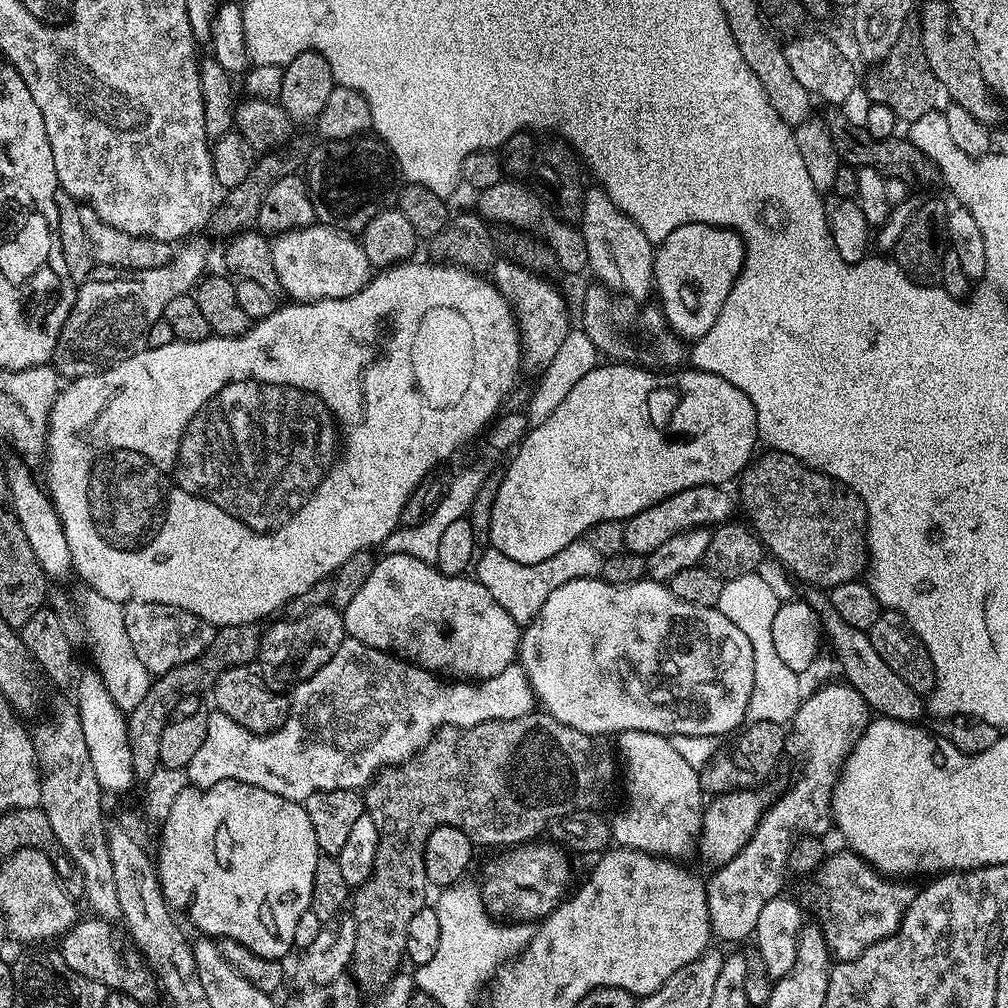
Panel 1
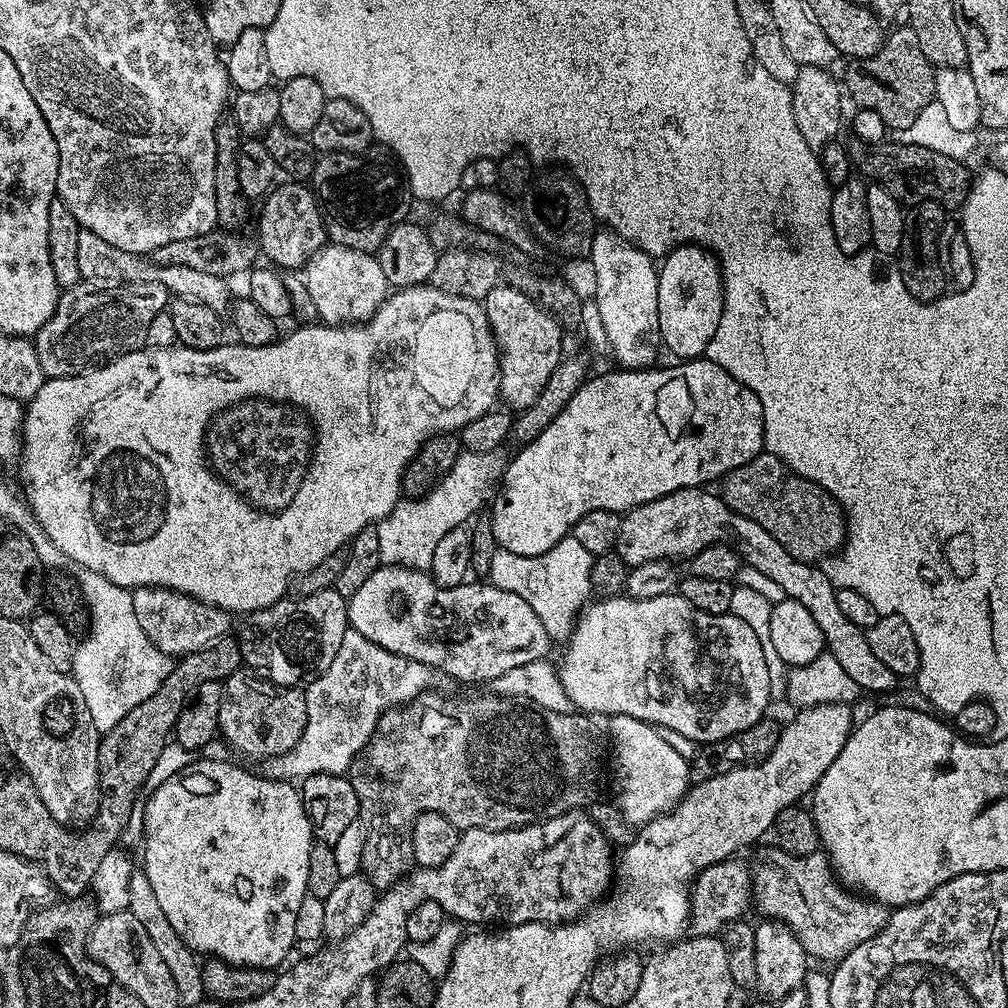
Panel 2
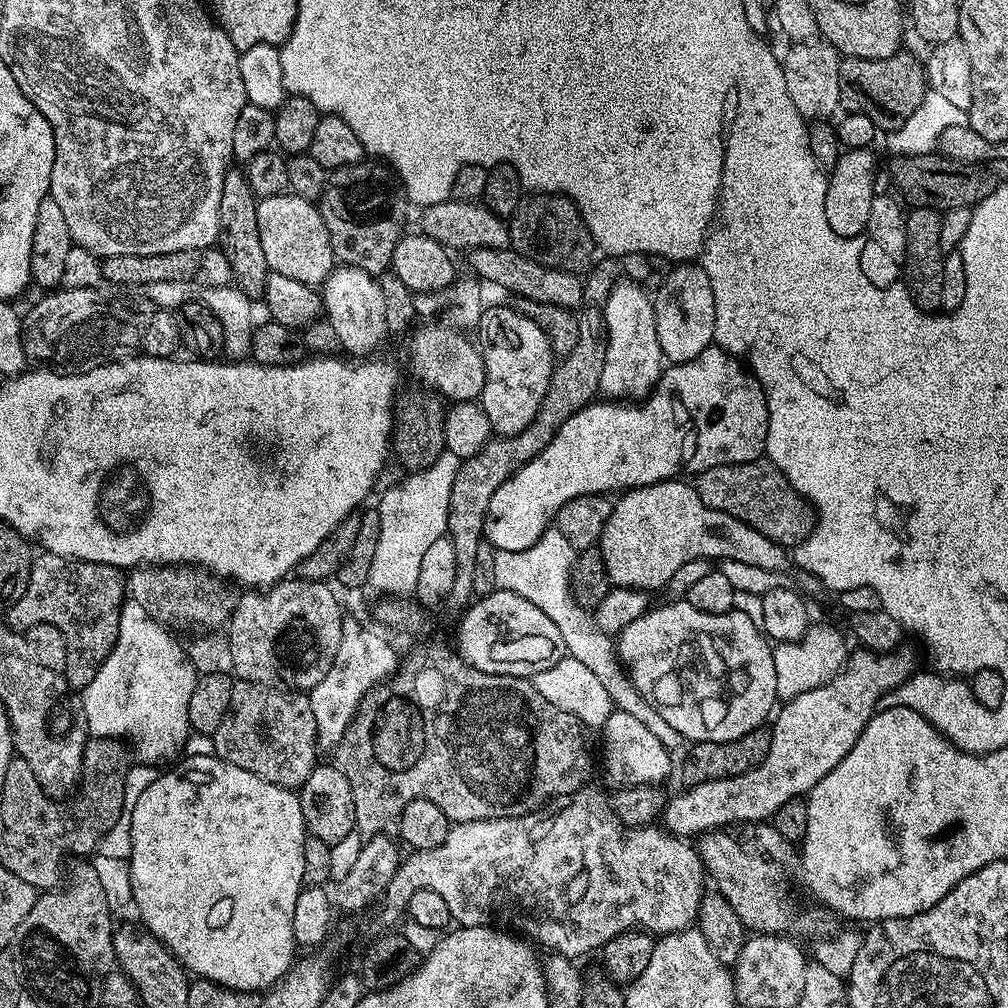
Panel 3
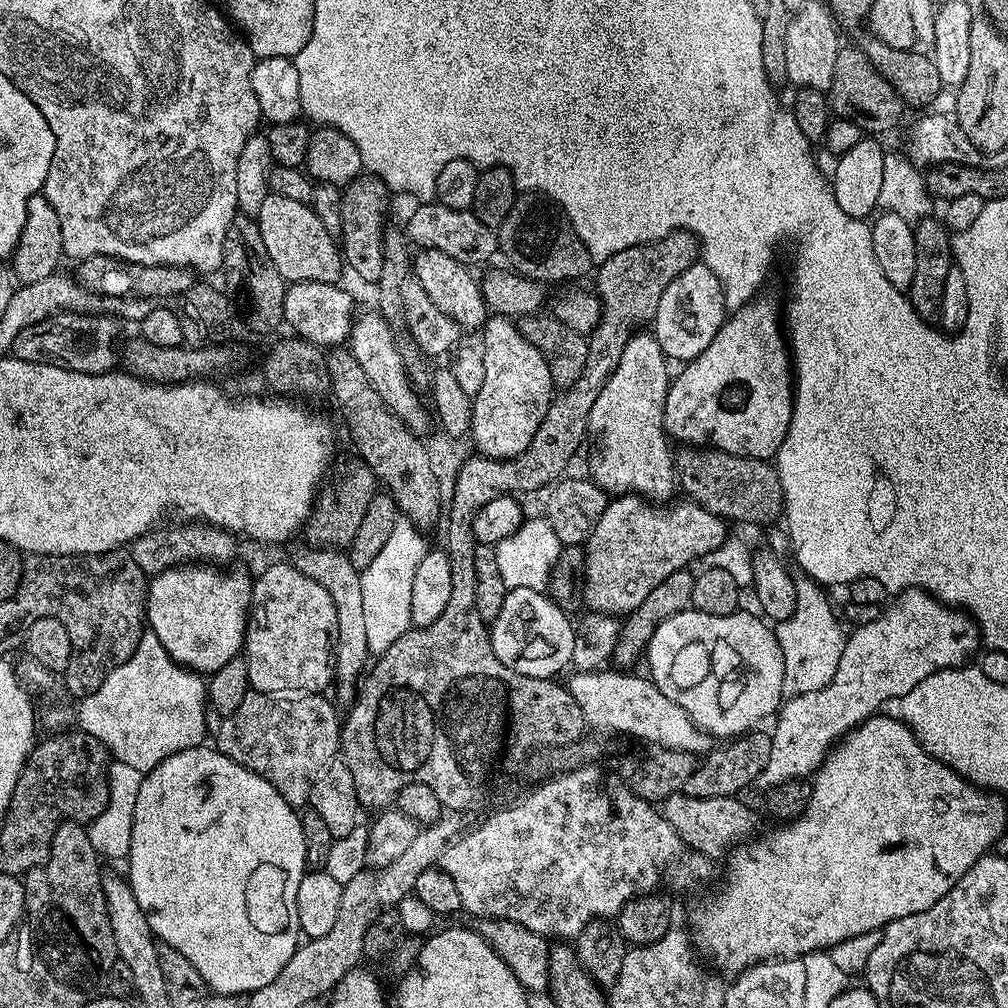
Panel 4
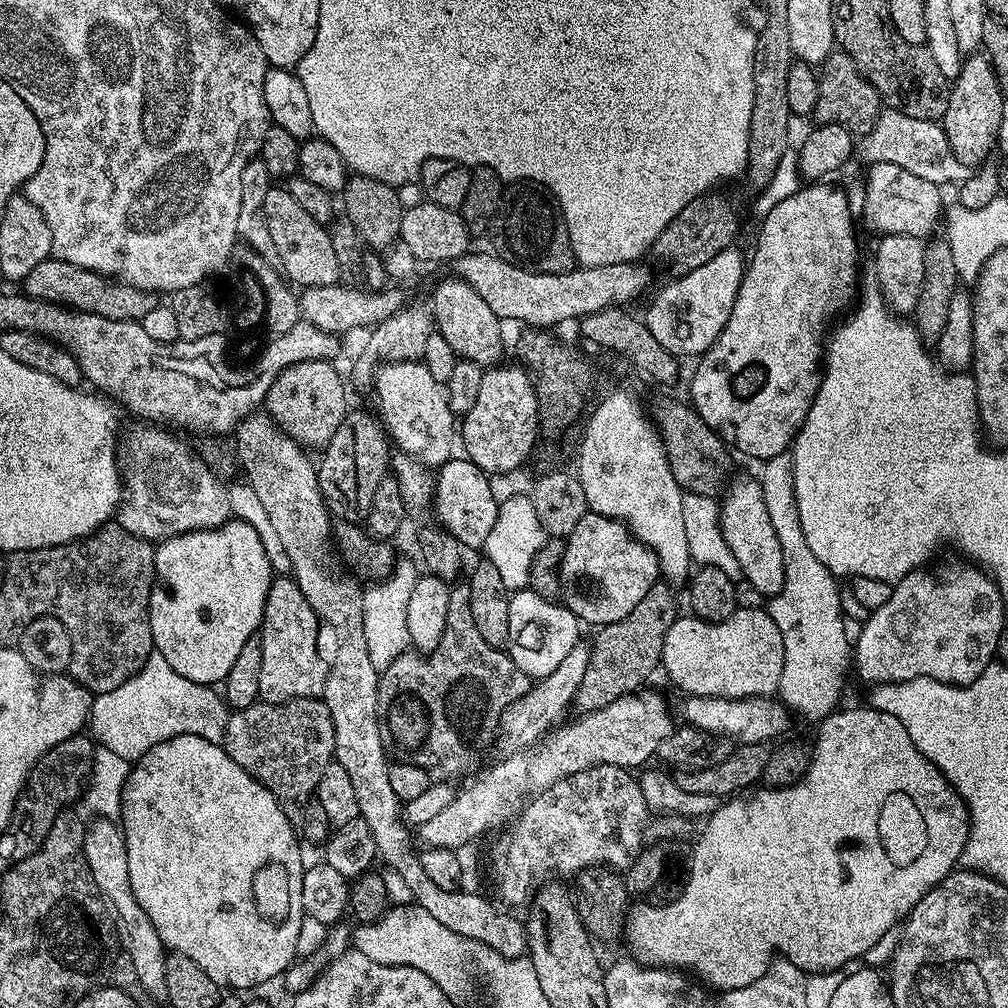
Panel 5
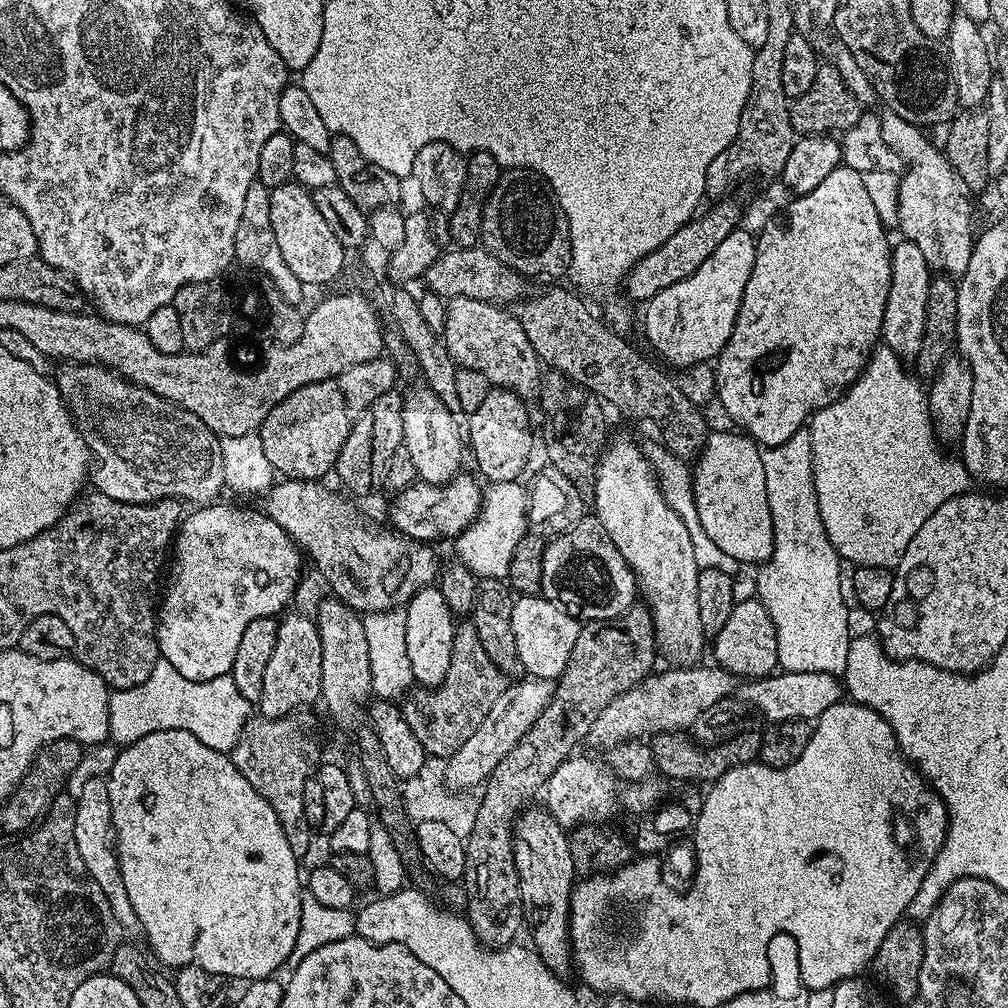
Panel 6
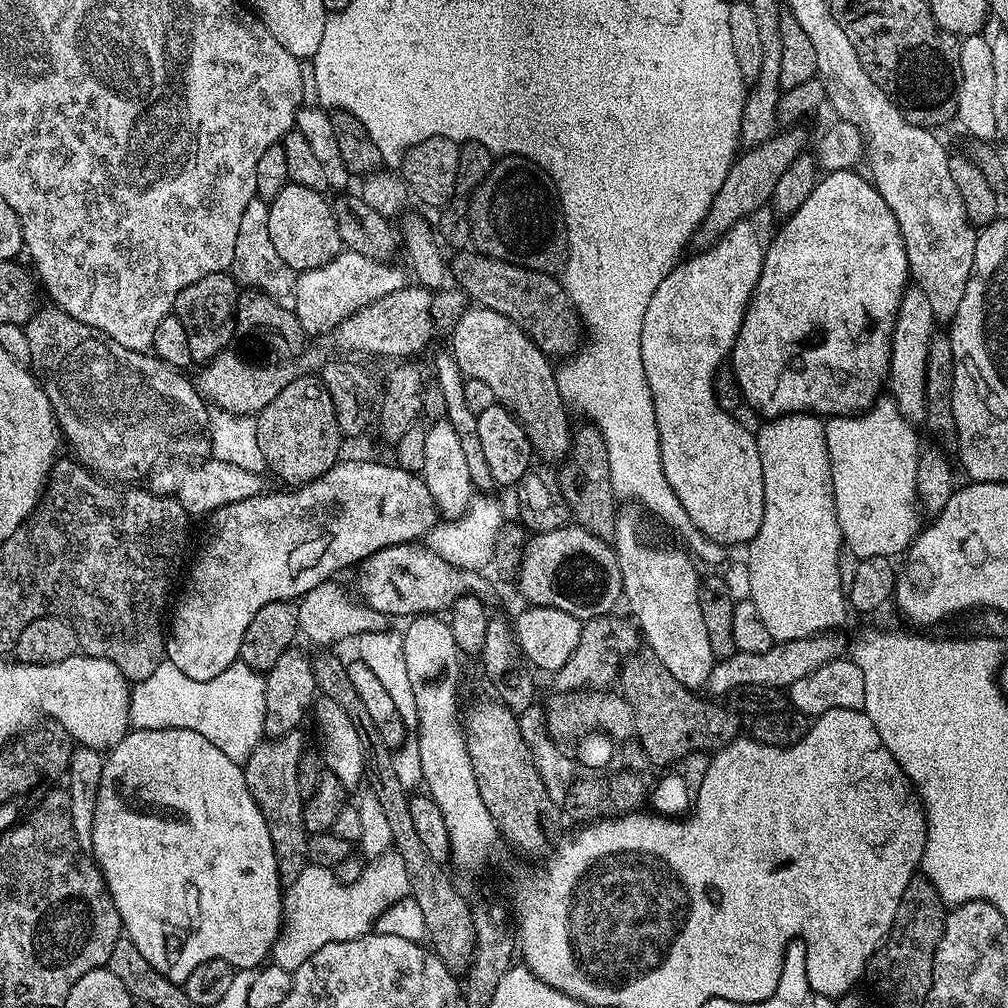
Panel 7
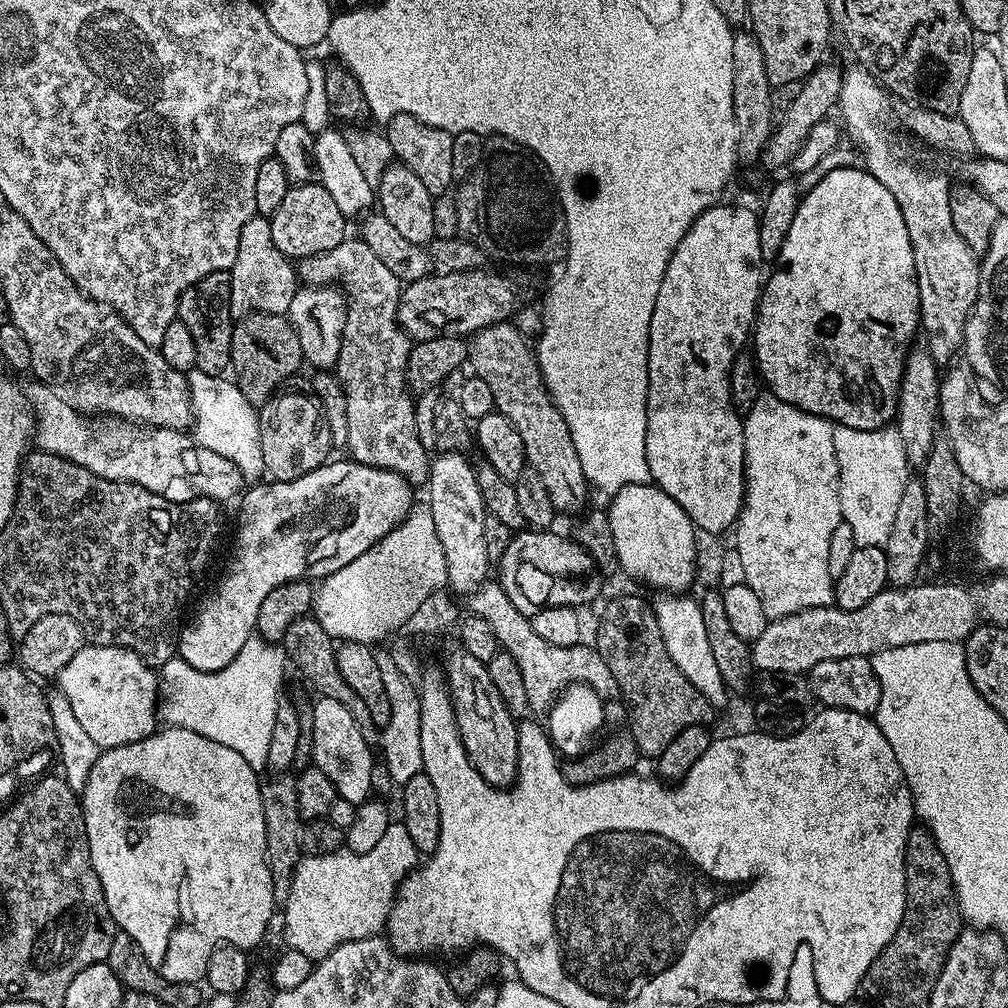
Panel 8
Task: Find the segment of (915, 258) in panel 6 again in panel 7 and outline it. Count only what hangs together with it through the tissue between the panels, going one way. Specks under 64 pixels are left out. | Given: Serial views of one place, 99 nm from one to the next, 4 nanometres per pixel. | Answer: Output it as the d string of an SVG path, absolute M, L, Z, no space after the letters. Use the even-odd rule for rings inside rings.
M917 286L905 288L892 331L886 388L890 393L890 398L898 406L902 418L906 418L914 426L924 424L924 415L926 414L926 354L930 351L930 342L937 328L938 322L934 318L934 310L930 310L930 302L926 299L923 289Z

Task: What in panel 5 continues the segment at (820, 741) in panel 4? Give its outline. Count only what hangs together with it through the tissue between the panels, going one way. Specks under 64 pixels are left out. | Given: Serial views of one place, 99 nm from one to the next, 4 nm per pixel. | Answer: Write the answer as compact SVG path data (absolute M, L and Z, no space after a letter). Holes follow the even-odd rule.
M960 563L964 564L940 564L937 568L932 568L933 566L917 568L916 571L906 574L902 579L895 581L892 593L887 602L883 606L878 606L878 610L874 610L868 619L859 625L860 637L857 640L855 637L854 640L855 675L857 672L862 679L869 680L869 685L875 686L877 684L906 682L907 680L913 680L916 676L925 676L938 682L945 682L947 680L972 680L972 676L976 676L976 672L980 672L980 668L984 668L984 660L988 660L988 652L992 652L992 647L998 642L1002 630L1006 627L1006 623L1000 619L1000 610L1006 604L1006 601L1000 596L1000 589L997 588L996 581L987 572L973 566L971 563Z

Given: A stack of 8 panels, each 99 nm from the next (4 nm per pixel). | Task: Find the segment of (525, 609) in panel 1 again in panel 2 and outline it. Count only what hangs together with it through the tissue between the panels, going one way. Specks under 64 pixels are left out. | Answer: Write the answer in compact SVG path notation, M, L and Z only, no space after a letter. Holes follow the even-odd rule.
M572 535L563 536L546 554L526 556L514 554L498 548L491 559L489 581L496 588L510 590L526 602L538 614L542 626L556 638L568 638L572 635L574 625L582 611L589 603L593 595L592 583L590 582L590 570L592 569L593 556L578 538Z

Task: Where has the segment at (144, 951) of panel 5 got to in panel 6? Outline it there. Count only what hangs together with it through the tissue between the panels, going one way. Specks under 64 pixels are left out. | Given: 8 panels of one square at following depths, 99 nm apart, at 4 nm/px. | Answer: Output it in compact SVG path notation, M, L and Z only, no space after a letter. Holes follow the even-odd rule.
M103 776L90 778L76 798L74 814L74 842L78 842L78 854L82 854L82 862L86 862L86 870L94 882L98 882L98 890L110 902L110 910L125 933L136 932L140 927L138 914L134 914L134 906L130 906L130 894L126 894L126 886L122 882L122 870L116 857L116 834L112 830L112 811L110 810L110 790L108 781Z

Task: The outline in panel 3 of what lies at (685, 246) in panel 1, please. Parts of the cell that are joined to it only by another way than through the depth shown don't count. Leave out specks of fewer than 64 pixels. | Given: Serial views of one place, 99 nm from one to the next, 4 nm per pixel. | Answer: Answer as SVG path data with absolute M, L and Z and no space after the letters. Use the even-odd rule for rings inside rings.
M691 262L673 268L676 269L665 278L660 293L655 293L654 303L658 342L664 351L664 359L672 364L681 364L702 354L702 350L713 343L716 303L710 278L706 278L706 270Z

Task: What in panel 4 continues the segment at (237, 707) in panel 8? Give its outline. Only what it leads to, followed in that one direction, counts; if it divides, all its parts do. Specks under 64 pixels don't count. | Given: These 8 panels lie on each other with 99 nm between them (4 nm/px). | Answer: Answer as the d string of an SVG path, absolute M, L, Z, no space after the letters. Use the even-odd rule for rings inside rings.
M145 631L140 637L134 654L122 666L111 669L102 686L91 689L88 696L78 704L79 731L90 734L108 748L108 755L113 761L134 766L142 773L148 772L158 762L162 762L170 754L178 754L187 748L198 748L205 743L204 736L208 732L206 715L206 680L201 673L176 664L166 654L162 642L152 631Z

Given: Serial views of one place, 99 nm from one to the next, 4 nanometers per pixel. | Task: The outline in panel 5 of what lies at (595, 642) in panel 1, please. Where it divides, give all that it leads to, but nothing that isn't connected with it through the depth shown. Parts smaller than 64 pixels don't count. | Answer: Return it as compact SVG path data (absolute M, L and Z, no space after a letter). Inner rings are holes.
M737 607L730 618L717 624L695 618L689 621L676 640L680 664L665 663L662 668L684 694L745 700L751 696L771 697L779 689L784 669L782 634L778 634L774 618L763 607Z

